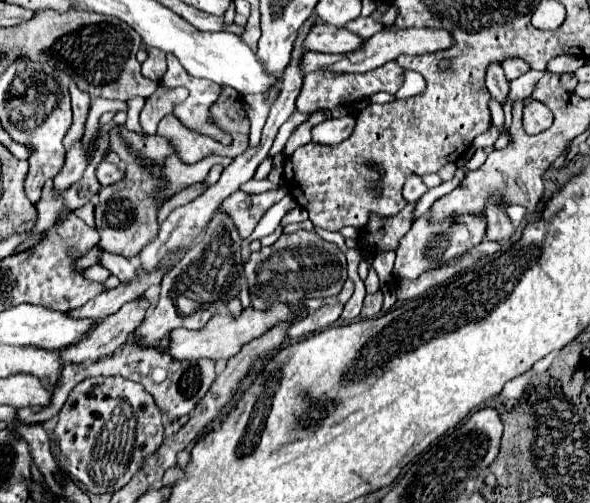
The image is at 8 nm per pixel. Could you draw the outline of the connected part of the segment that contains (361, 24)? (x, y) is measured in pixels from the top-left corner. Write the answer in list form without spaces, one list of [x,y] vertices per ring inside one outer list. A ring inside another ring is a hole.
[[[359,16],[359,18],[351,20],[351,22],[347,22],[345,28],[351,30],[351,32],[355,32],[355,34],[359,34],[359,36],[363,36],[363,38],[371,38],[375,32],[383,30],[383,24],[377,22],[375,18],[371,18],[371,16],[369,18]]]

